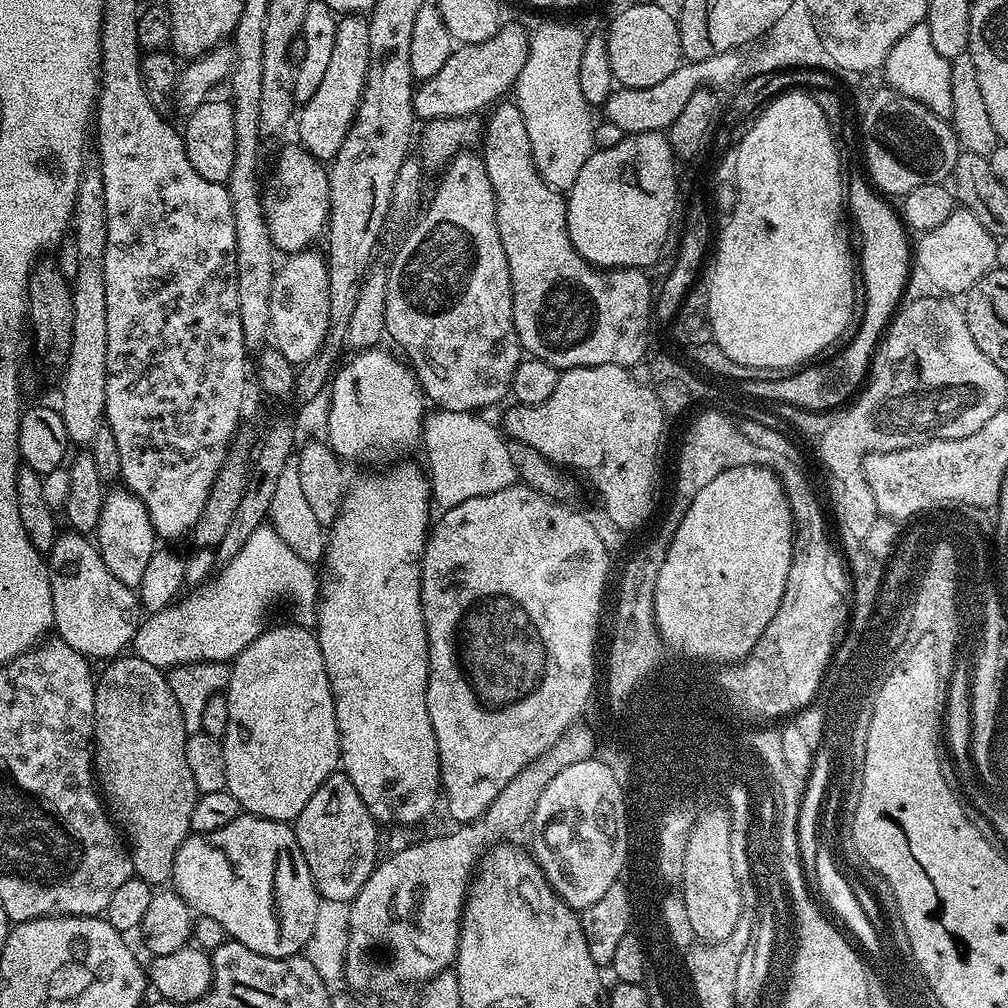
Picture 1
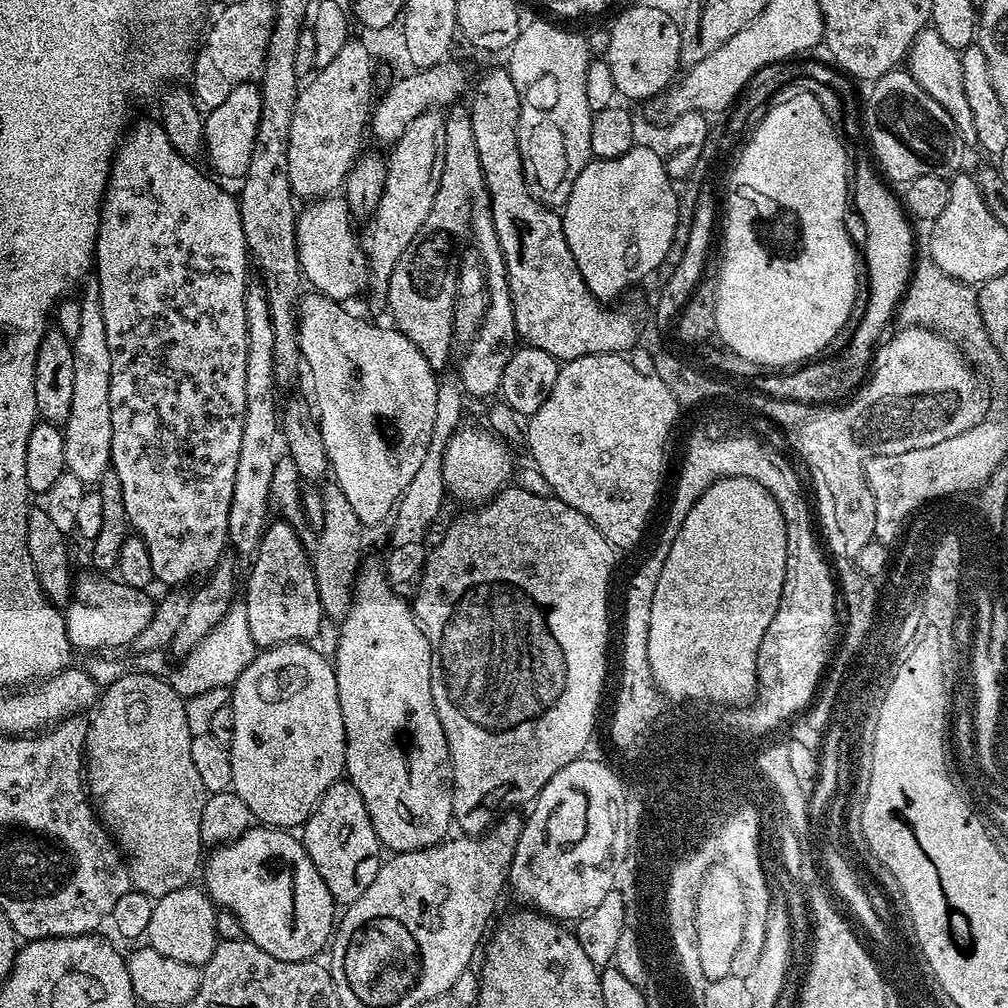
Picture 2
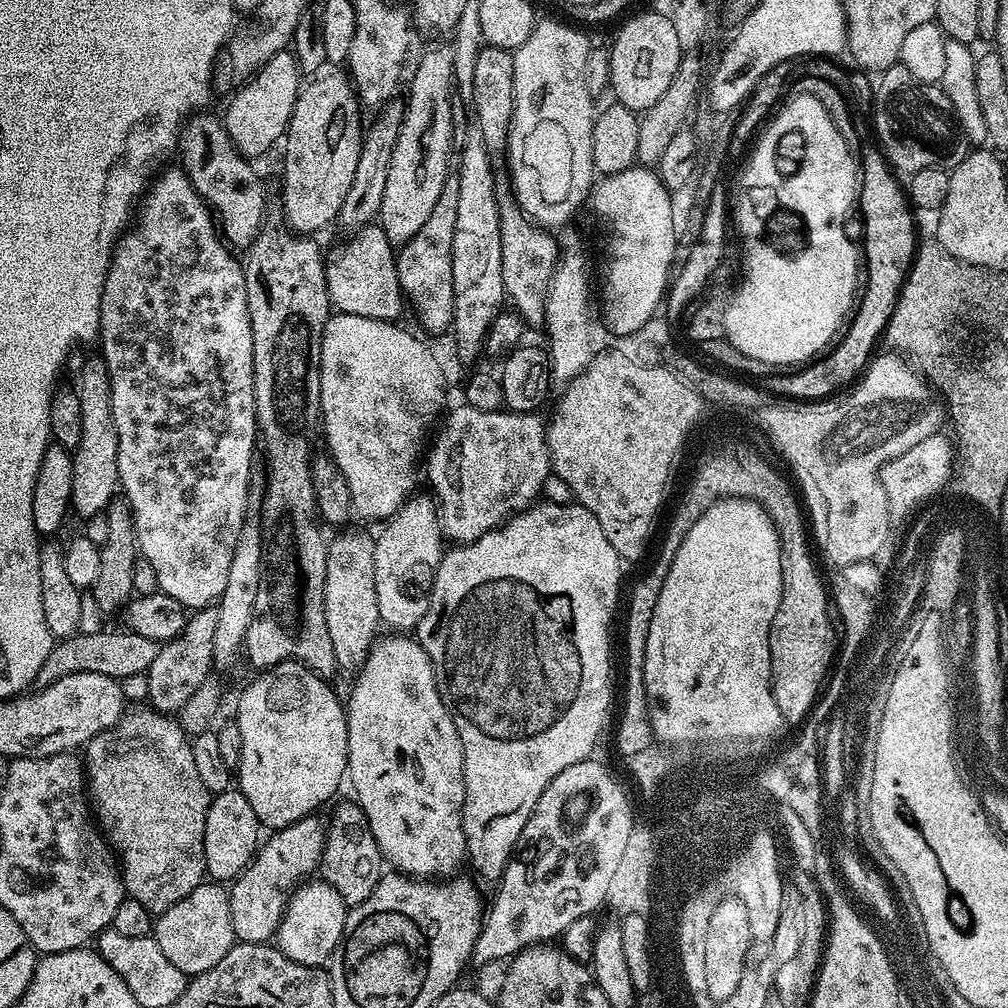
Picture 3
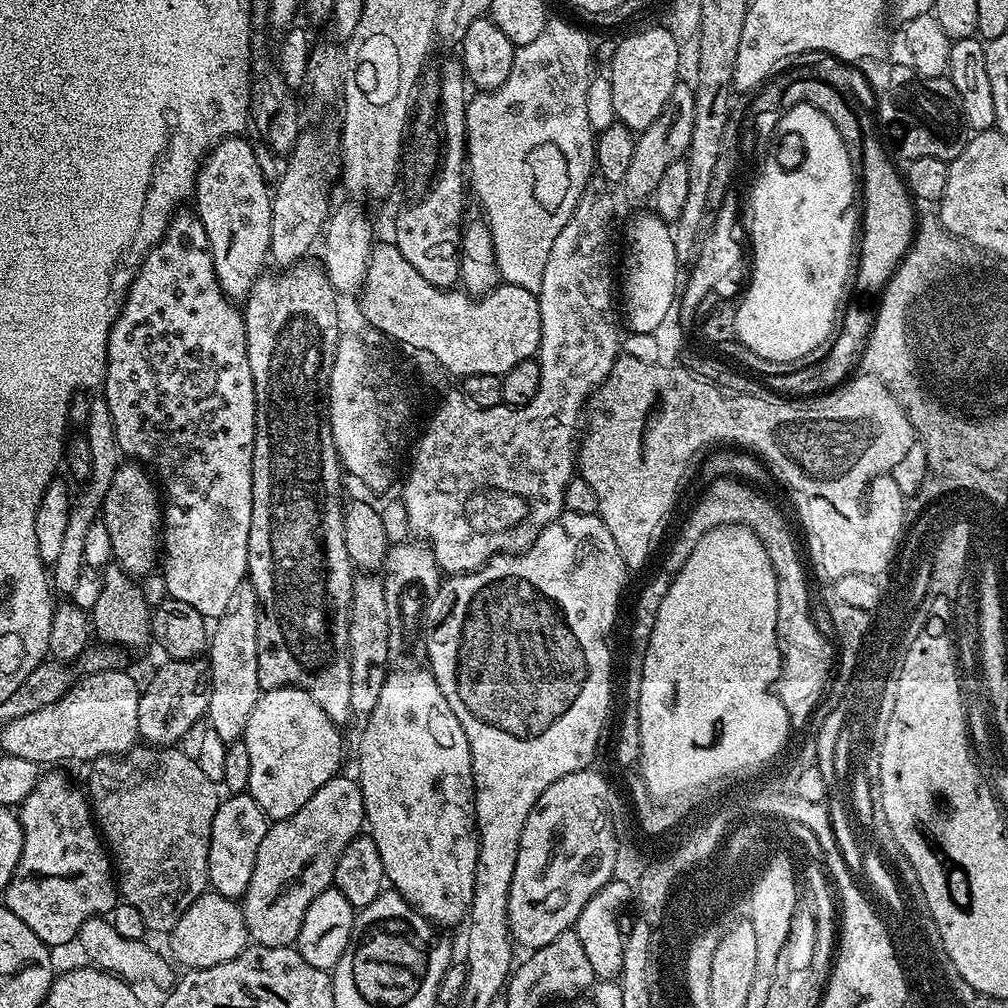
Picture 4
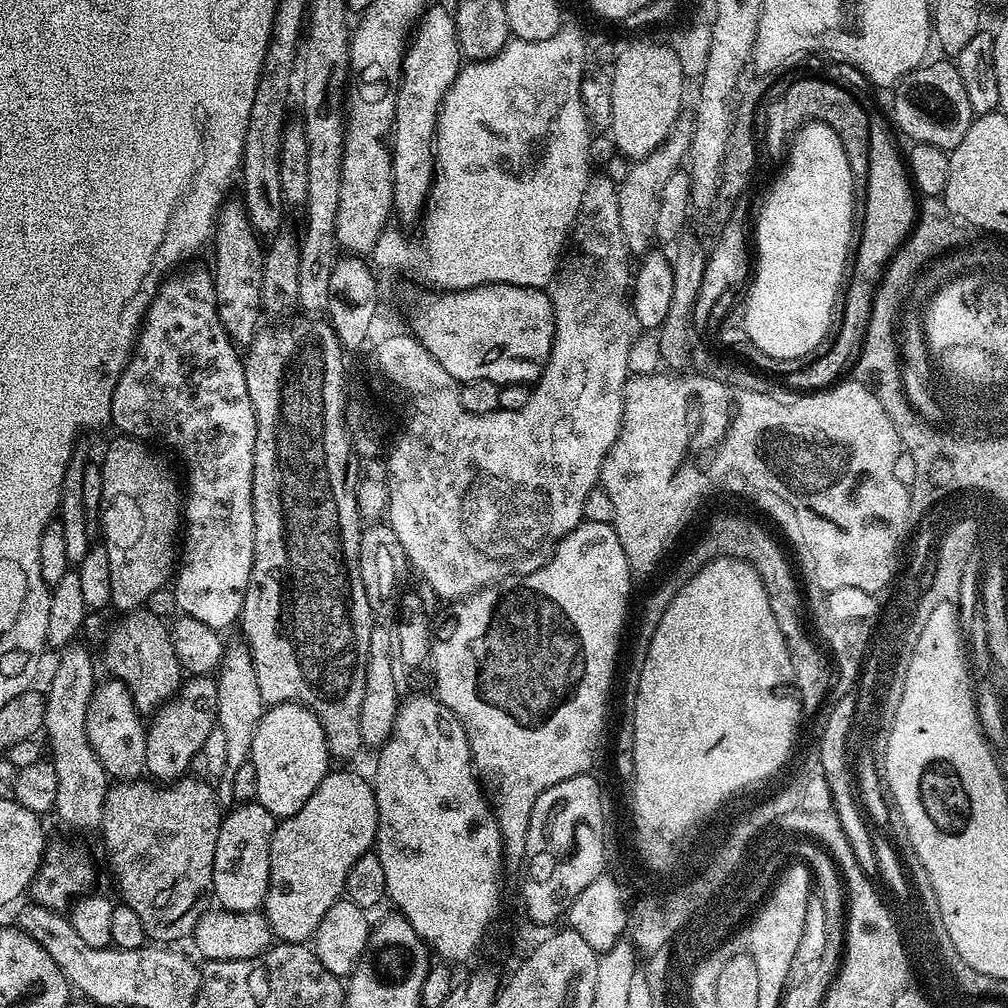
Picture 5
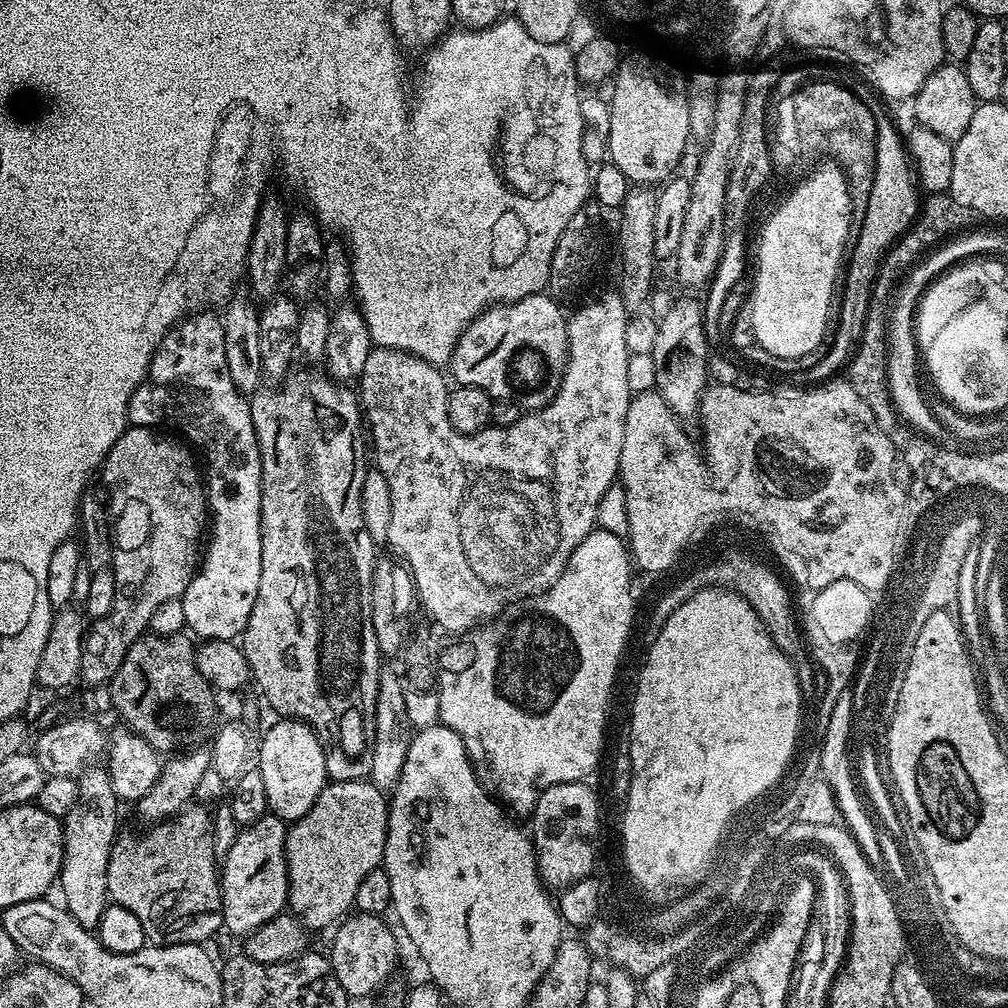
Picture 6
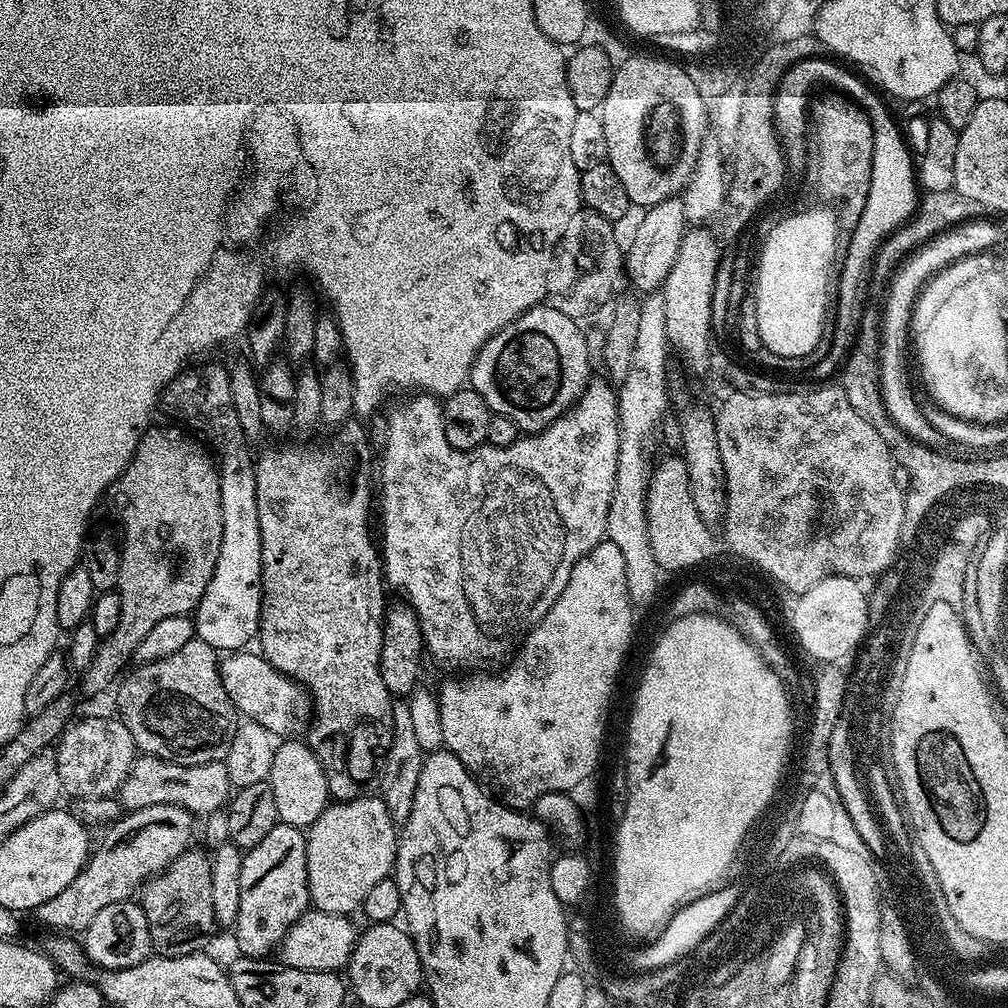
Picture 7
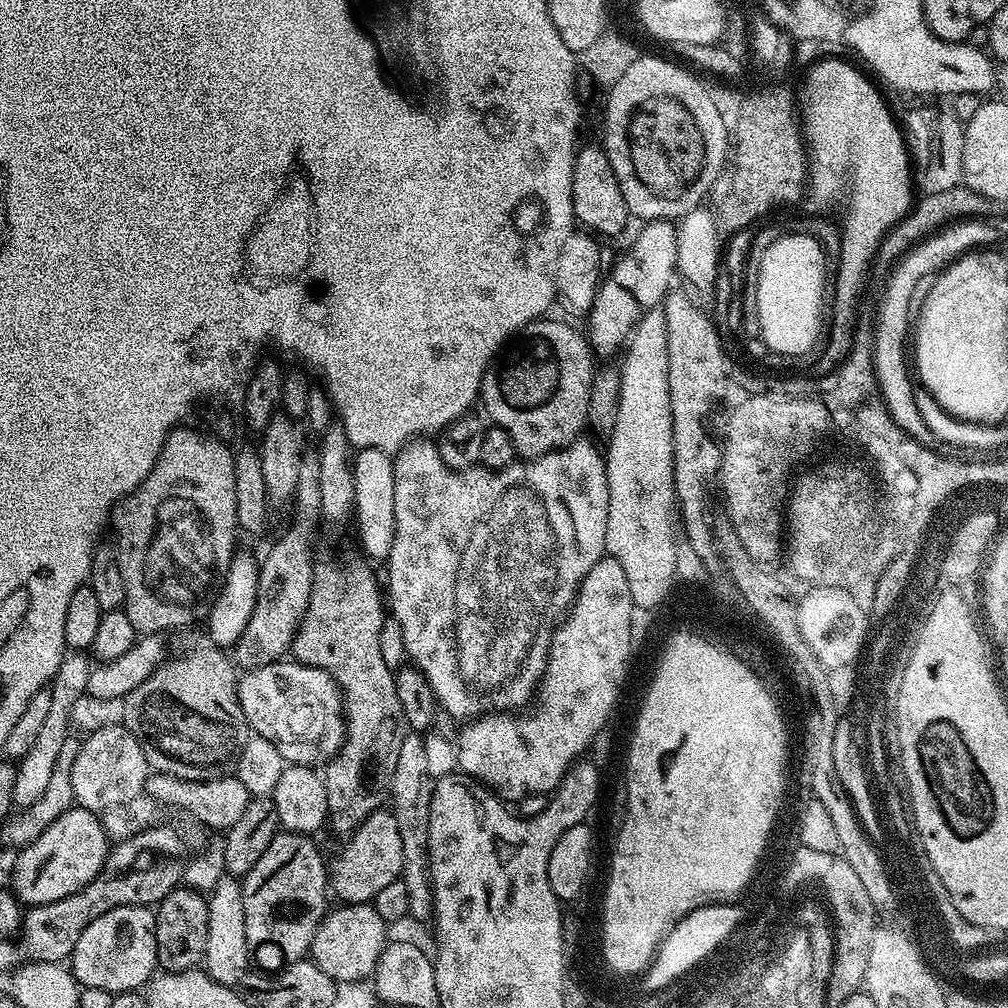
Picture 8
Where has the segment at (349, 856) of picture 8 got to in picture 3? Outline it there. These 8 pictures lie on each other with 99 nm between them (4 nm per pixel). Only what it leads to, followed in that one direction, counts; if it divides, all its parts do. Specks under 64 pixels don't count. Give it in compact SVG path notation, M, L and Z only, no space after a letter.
M313 814L294 822L285 828L275 829L272 836L257 847L256 855L243 872L231 883L228 890L228 905L230 906L230 922L239 943L267 944L273 939L278 926L284 920L284 911L292 893L305 883L319 869L320 859L324 853L326 839L326 824L320 821L319 815Z

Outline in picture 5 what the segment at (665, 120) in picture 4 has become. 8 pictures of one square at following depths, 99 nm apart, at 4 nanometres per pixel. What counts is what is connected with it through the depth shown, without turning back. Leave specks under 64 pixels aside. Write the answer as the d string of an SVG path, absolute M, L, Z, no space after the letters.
M681 115L669 136L649 156L635 161L629 167L624 181L618 185L618 214L622 221L622 234L626 238L628 251L633 257L643 257L657 243L656 227L662 189L670 179L670 174L677 172L685 163L692 137L692 121L691 115Z

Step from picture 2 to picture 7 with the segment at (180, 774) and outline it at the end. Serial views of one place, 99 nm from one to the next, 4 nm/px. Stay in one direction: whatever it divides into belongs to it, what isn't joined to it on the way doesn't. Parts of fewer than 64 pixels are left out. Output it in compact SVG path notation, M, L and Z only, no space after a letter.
M189 847L167 869L145 881L138 892L138 903L150 926L152 947L161 956L188 956L207 949L212 931L217 931L214 902L210 898L212 862L209 853L204 852Z

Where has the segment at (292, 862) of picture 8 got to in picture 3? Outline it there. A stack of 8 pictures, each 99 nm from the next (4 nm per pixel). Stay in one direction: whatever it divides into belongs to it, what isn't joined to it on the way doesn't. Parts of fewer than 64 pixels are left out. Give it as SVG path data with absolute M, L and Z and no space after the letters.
M238 790L217 792L206 814L204 835L204 866L207 875L216 882L232 882L251 863L261 843L262 825L250 802Z

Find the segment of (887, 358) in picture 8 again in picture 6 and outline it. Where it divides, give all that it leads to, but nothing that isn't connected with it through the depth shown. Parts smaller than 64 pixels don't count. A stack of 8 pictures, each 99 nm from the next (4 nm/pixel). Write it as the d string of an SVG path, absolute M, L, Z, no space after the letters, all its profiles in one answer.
M976 232L973 236L959 236L960 235L957 235L955 238L949 239L947 242L941 243L939 246L931 249L931 251L903 277L902 283L899 285L898 291L891 301L891 303L893 302L892 312L890 308L886 316L888 392L892 395L892 404L900 404L900 408L904 408L904 416L908 416L908 420L912 420L912 424L920 424L920 428L924 428L924 432L928 432L928 436L936 436L936 440L948 440L948 443L951 443L948 436L944 436L944 432L940 432L940 425L936 424L935 420L932 420L932 416L928 414L927 408L924 408L920 402L919 393L916 392L912 333L911 325L908 324L908 296L903 296L900 292L920 292L920 288L924 286L925 280L928 280L933 272L939 272L940 268L944 267L944 264L948 264L949 261L964 256L967 252L1000 246L1000 234Z

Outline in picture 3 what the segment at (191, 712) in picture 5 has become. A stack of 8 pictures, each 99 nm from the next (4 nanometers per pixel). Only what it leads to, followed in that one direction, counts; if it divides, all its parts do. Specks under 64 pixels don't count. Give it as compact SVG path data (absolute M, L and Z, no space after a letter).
M209 606L193 611L186 626L172 640L163 641L150 662L146 677L148 680L147 703L158 712L165 714L179 713L194 694L204 684L209 683L208 671L214 668L214 630L218 614L215 607Z

